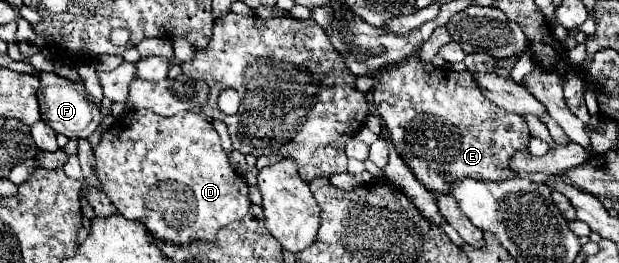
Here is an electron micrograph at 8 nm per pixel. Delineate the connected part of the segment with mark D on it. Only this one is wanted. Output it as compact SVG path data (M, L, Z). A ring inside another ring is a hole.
M148 109L128 111L128 113L124 113L122 117L118 117L118 121L114 123L114 127L110 127L108 131L102 133L100 143L94 147L94 157L96 157L96 165L94 165L96 177L98 177L100 185L102 185L102 191L110 197L110 201L114 203L114 207L116 207L126 219L138 219L138 221L142 221L154 237L158 237L158 239L162 239L162 241L166 241L166 243L190 243L190 241L194 241L194 239L200 239L200 241L214 241L214 237L216 237L216 233L218 233L220 227L230 225L230 223L242 219L242 217L246 215L246 211L250 209L250 205L252 205L252 201L250 201L250 197L248 197L248 185L246 185L246 181L232 169L232 165L230 165L230 161L228 161L228 155L224 153L224 149L222 149L222 145L220 145L220 135L216 133L216 129L210 125L210 121L208 121L204 115L194 113L194 111L182 111L182 113L174 115L174 117L158 117L156 113L152 113L152 111L148 111Z

